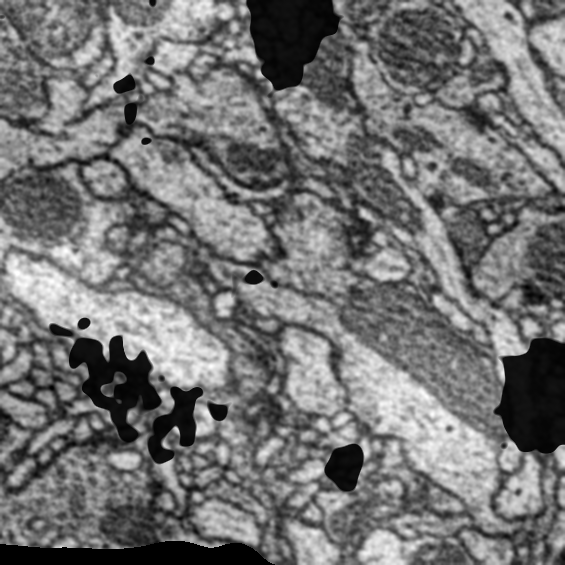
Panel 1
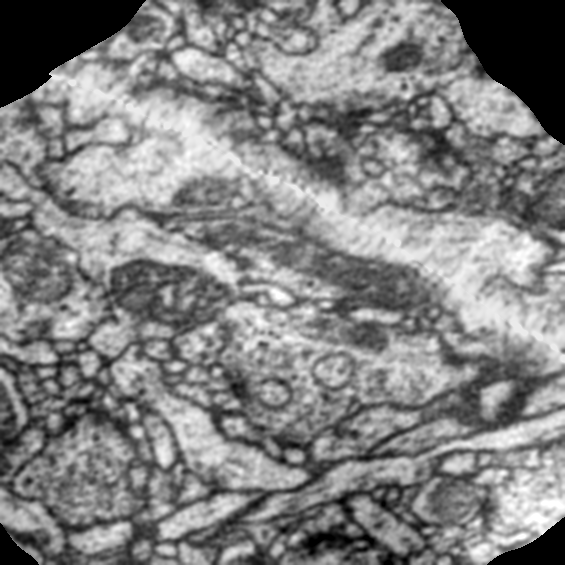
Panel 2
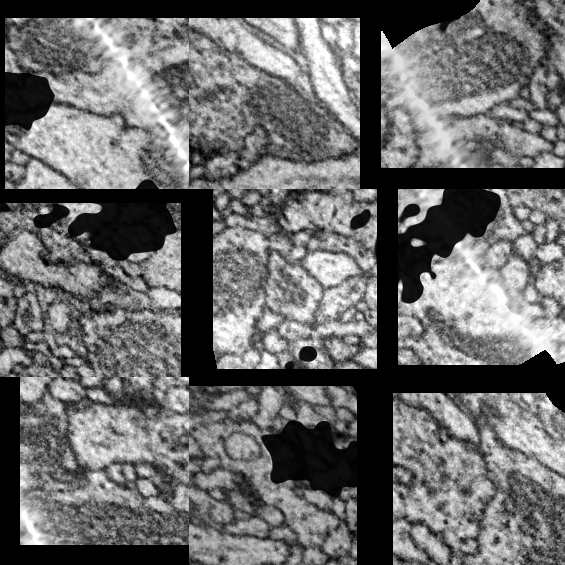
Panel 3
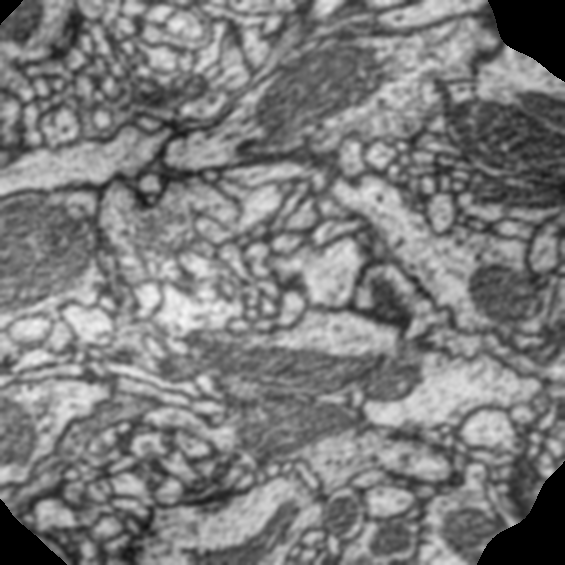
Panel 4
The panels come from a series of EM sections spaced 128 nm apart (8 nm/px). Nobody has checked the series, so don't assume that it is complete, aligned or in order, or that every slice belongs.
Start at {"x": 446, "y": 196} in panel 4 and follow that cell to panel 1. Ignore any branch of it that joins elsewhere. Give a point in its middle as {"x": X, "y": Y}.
{"x": 164, "y": 169}

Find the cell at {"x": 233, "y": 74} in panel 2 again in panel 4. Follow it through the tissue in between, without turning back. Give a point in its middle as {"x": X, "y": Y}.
{"x": 389, "y": 501}

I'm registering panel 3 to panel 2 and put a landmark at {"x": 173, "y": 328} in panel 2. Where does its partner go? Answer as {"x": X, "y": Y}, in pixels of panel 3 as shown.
{"x": 55, "y": 409}

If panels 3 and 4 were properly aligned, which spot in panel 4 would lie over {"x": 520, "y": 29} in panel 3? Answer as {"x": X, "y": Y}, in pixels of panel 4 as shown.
{"x": 497, "y": 102}

